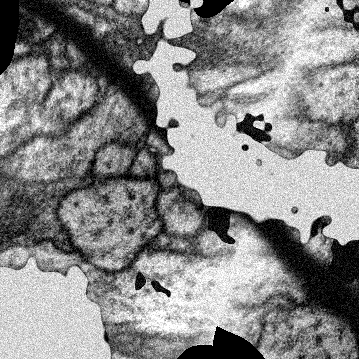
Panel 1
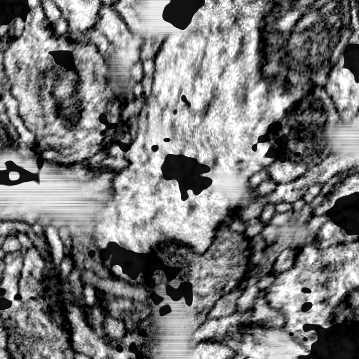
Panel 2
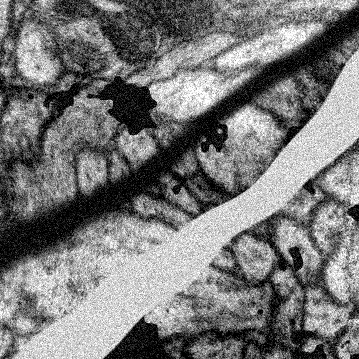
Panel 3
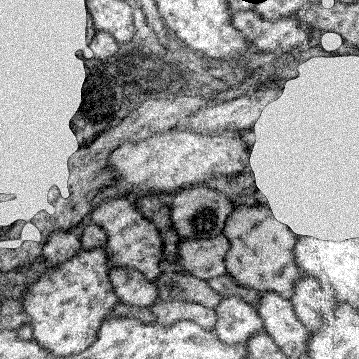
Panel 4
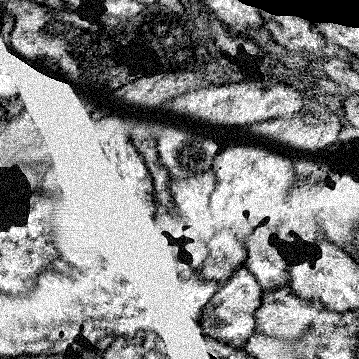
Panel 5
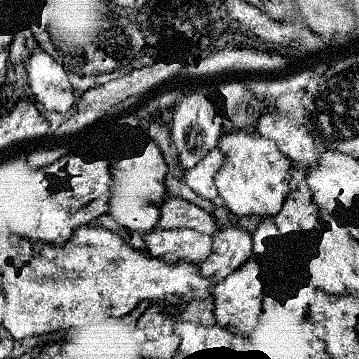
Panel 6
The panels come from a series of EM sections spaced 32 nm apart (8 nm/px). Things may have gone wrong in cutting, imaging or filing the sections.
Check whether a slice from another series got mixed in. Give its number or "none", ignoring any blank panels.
2

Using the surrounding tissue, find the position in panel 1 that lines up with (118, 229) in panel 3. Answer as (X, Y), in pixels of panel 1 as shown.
(184, 271)

